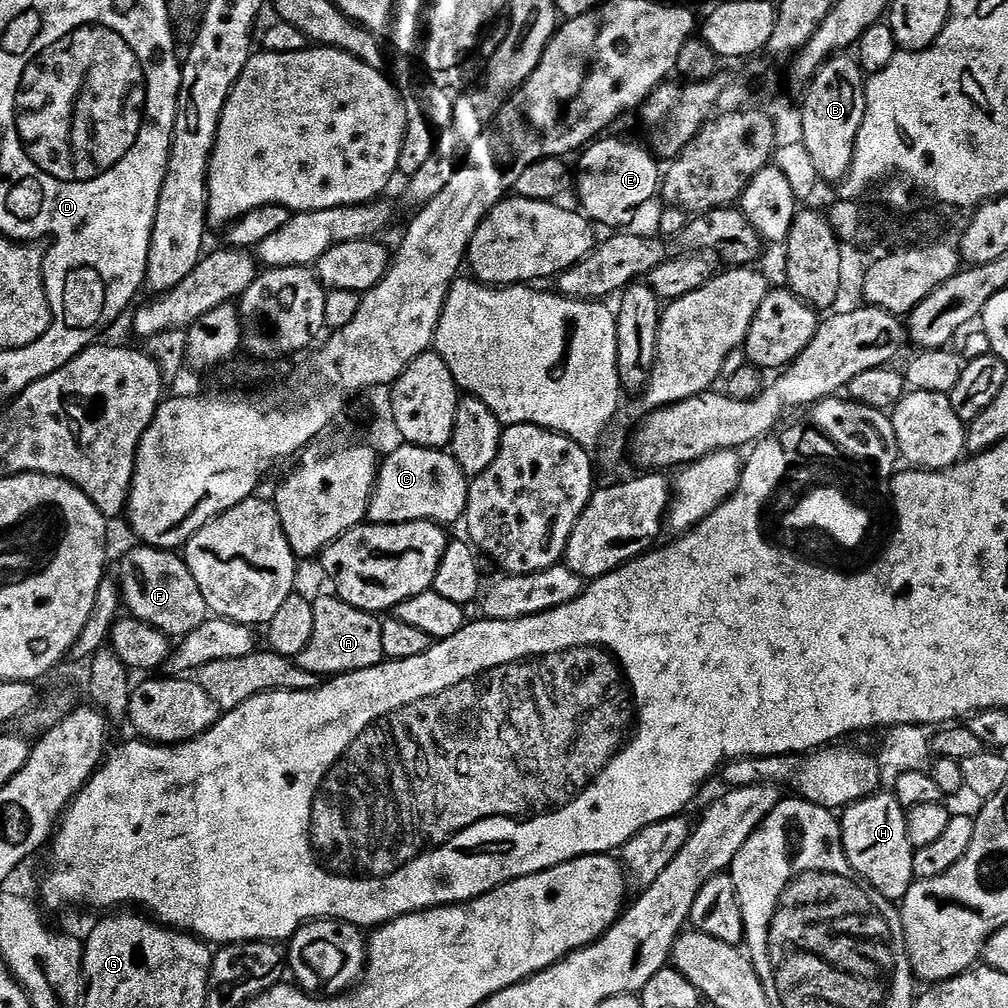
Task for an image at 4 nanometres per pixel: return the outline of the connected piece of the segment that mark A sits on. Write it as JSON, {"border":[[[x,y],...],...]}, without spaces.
{"border":[[[339,598],[316,601],[312,604],[312,609],[312,640],[306,646],[306,650],[302,650],[302,654],[295,657],[296,665],[302,670],[321,678],[335,678],[348,672],[373,668],[375,664],[384,660],[381,621],[373,613],[352,608]]]}

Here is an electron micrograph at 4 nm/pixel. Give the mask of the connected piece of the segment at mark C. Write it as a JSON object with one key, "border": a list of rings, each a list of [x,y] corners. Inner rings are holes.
{"border":[[[399,443],[381,461],[368,507],[368,520],[382,525],[422,520],[434,521],[441,526],[459,523],[468,508],[469,483],[470,478],[449,451]]]}

